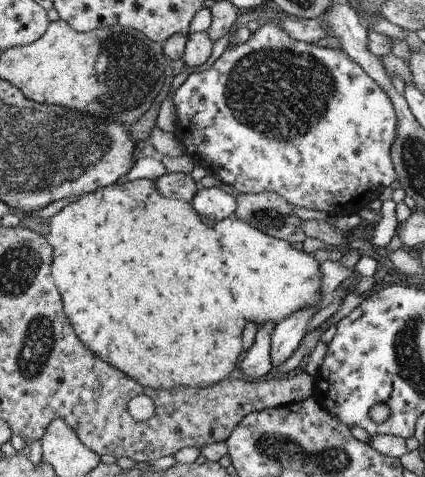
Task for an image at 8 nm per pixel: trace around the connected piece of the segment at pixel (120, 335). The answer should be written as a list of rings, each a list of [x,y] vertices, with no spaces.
[[[145,178],[116,182],[97,190],[79,196],[77,200],[67,204],[50,216],[47,224],[45,240],[51,247],[51,278],[60,296],[63,314],[70,322],[75,336],[98,359],[123,372],[125,376],[135,380],[148,391],[152,389],[177,388],[181,386],[197,386],[205,388],[217,384],[219,380],[228,377],[231,370],[238,365],[237,358],[241,350],[241,330],[246,320],[237,310],[229,290],[221,284],[224,271],[222,270],[222,254],[215,232],[210,224],[204,221],[195,211],[190,202],[181,199],[165,198],[157,192],[155,182]]]

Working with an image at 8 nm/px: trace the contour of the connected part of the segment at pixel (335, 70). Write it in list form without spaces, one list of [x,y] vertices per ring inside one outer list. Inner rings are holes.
[[[266,23],[252,32],[247,40],[237,46],[224,50],[207,70],[189,74],[173,92],[172,103],[176,112],[174,133],[184,147],[184,154],[189,160],[203,167],[207,173],[217,176],[223,183],[233,186],[241,194],[257,194],[263,191],[275,192],[291,205],[307,210],[317,210],[328,214],[329,219],[338,216],[355,215],[367,208],[383,188],[396,187],[395,170],[391,164],[389,148],[395,140],[397,119],[389,96],[361,70],[361,67],[341,49],[323,48],[311,43],[290,39],[279,24]]]

